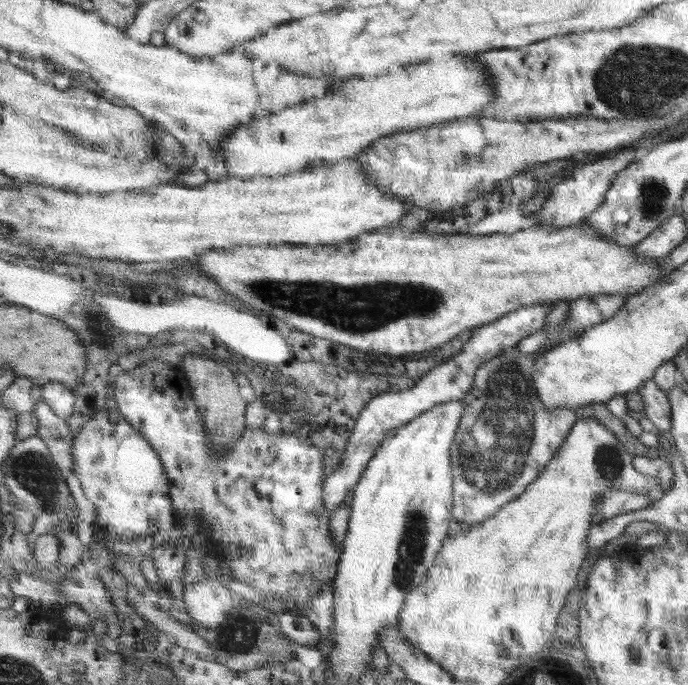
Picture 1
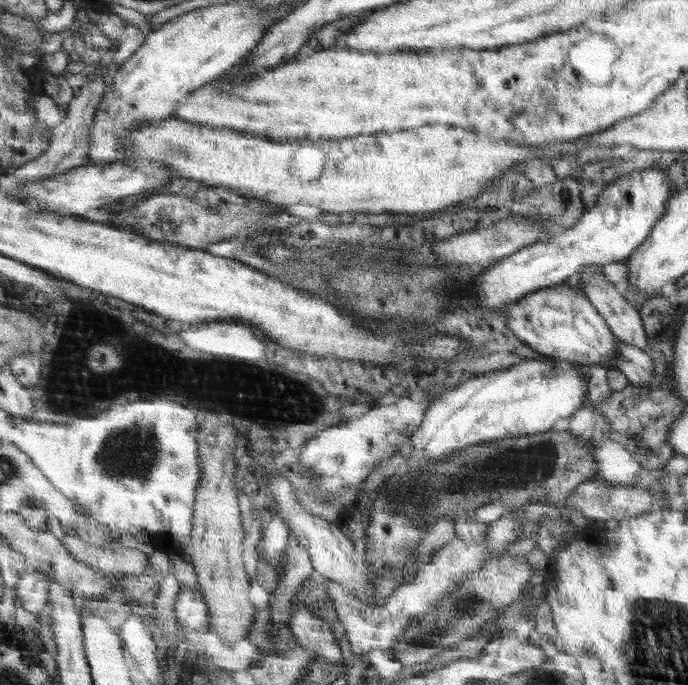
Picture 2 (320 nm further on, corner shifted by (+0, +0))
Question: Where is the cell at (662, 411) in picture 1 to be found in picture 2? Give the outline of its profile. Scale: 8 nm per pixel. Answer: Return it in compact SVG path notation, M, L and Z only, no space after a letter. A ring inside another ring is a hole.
M566 282L551 287L544 287L539 291L534 291L524 295L521 299L508 305L508 316L506 324L522 342L530 348L538 351L545 356L553 356L559 360L582 363L584 365L596 365L608 369L616 369L613 362L619 355L615 333L604 320L602 314L598 312L590 300L587 300L586 294L572 285L566 285Z

